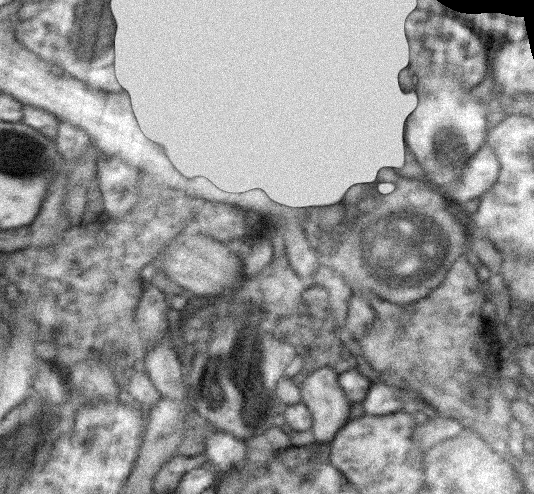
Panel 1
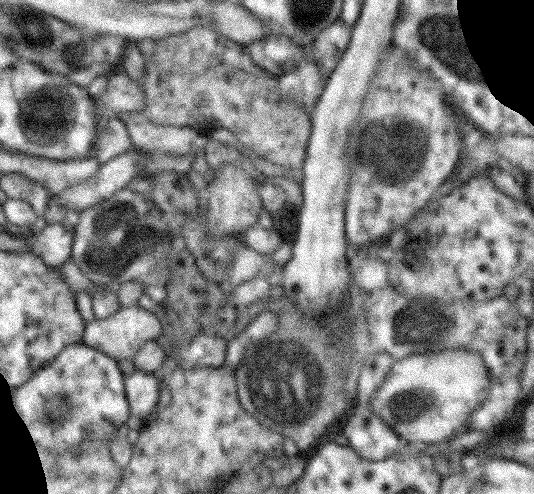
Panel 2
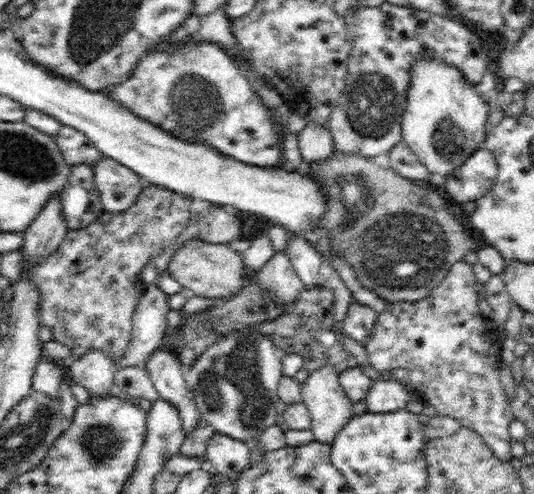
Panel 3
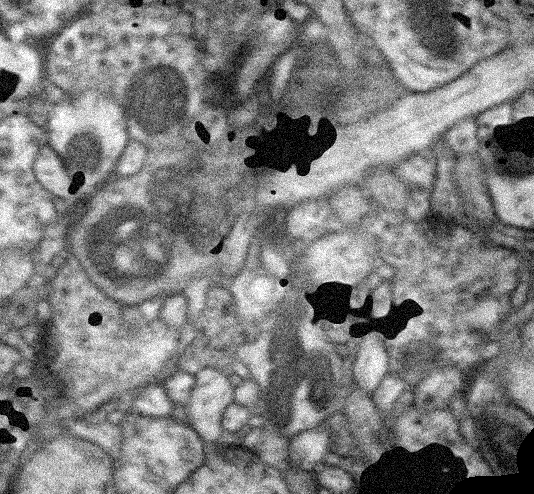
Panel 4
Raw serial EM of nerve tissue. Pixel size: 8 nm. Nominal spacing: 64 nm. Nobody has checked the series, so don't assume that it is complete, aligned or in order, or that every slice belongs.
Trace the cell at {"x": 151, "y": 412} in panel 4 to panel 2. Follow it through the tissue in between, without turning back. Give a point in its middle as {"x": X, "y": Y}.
{"x": 141, "y": 390}

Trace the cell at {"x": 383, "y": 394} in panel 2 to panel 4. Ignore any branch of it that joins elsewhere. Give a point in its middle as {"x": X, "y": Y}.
{"x": 89, "y": 133}

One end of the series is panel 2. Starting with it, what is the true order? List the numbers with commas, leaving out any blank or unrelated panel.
2, 3, 1, 4

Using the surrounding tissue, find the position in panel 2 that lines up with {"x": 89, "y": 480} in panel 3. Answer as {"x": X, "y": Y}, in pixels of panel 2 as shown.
{"x": 7, "y": 111}

